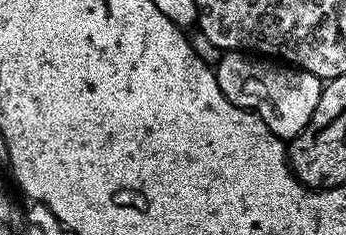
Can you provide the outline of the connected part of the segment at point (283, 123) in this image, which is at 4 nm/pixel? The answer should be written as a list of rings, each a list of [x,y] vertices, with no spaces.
[[[229,50],[218,57],[219,63],[214,63],[213,69],[221,92],[242,110],[255,113],[278,138],[296,138],[309,124],[313,112],[317,112],[317,100],[321,100],[325,82],[313,72],[241,50]]]

